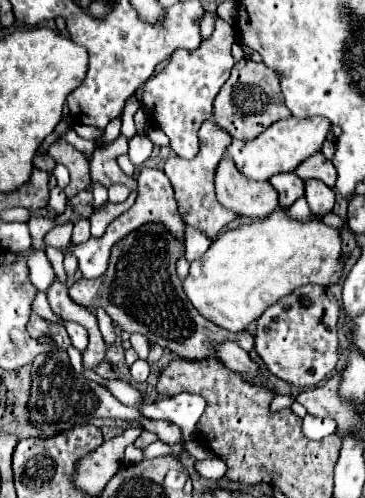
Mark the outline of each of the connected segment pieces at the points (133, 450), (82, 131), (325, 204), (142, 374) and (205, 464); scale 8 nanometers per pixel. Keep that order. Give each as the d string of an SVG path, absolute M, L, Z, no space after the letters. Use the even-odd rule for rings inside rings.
M133 444L128 445L124 451L124 463L139 464L139 462L143 462L142 450L136 448Z
M81 123L74 124L73 128L80 137L97 142L100 141L104 133L104 130L99 130L97 128L93 128L92 126Z
M307 180L305 182L305 198L309 202L309 208L315 216L323 216L333 210L335 194L327 184L321 184L321 180Z
M137 360L137 362L131 366L131 376L133 376L133 380L137 380L137 382L145 382L147 376L149 376L149 364L147 364L147 360Z
M211 458L211 460L203 460L203 462L197 462L195 464L197 472L209 480L219 480L221 476L225 476L227 472L227 466L221 458Z

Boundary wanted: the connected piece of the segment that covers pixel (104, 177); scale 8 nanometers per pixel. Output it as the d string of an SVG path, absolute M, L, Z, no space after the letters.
M121 134L115 142L109 146L101 146L93 152L91 158L91 178L93 182L101 182L103 186L113 186L113 184L125 184L129 190L137 188L135 178L125 176L123 170L117 166L117 156L127 152L127 138Z

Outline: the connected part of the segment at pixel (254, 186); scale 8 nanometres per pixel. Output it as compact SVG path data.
M223 158L217 166L215 192L217 200L225 208L249 218L265 218L279 204L277 190L269 181L245 178L241 172L237 172L233 160L229 158Z

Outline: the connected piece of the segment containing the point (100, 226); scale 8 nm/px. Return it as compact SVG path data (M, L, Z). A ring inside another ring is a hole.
M132 191L129 198L123 202L123 204L111 204L111 202L105 202L103 206L95 208L93 214L91 214L91 234L93 236L99 236L101 232L105 232L105 228L109 226L109 222L117 216L121 216L123 212L127 212L129 208L135 203L137 192Z

